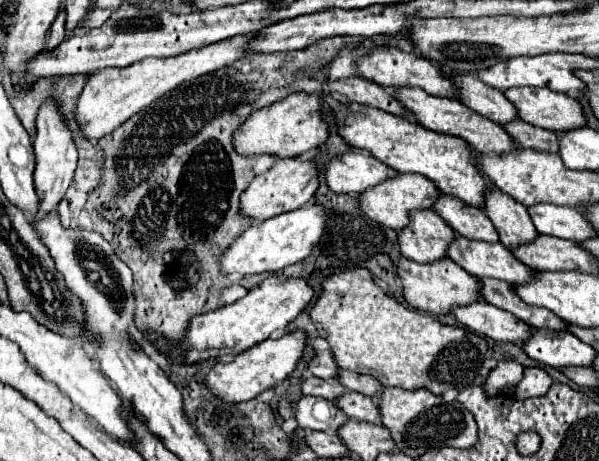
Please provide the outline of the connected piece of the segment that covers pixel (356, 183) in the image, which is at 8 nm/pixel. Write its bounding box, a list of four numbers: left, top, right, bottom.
[325,151,391,195]

